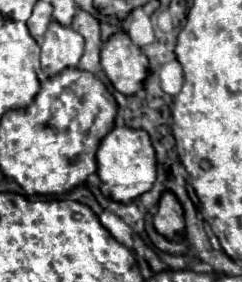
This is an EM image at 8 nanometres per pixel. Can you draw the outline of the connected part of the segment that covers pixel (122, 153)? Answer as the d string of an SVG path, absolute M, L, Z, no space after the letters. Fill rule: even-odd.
M114 127L100 143L96 153L100 191L104 197L118 203L132 203L132 199L150 191L156 181L156 157L150 137L142 129Z

